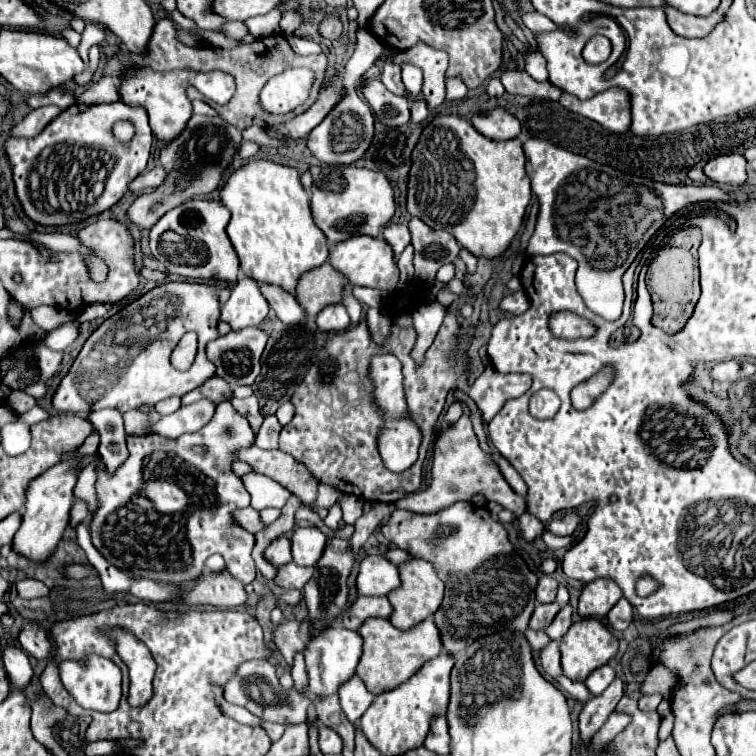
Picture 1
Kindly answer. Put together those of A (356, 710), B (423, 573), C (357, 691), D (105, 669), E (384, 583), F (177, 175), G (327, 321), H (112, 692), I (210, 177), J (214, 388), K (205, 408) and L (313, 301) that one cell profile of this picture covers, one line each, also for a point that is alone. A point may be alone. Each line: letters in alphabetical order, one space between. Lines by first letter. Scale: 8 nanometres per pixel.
A C
B
D H
E
F I
G
J
K
L

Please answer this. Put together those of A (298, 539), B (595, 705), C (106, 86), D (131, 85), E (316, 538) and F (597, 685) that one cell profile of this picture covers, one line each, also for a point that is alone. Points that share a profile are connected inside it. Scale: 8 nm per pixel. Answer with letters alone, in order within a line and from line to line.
A E
B
C
D
F

